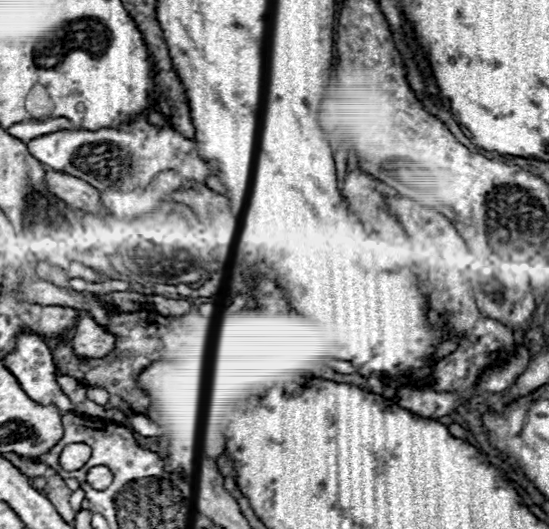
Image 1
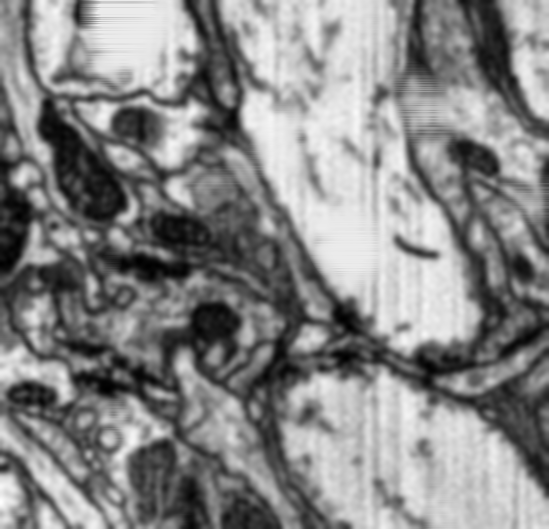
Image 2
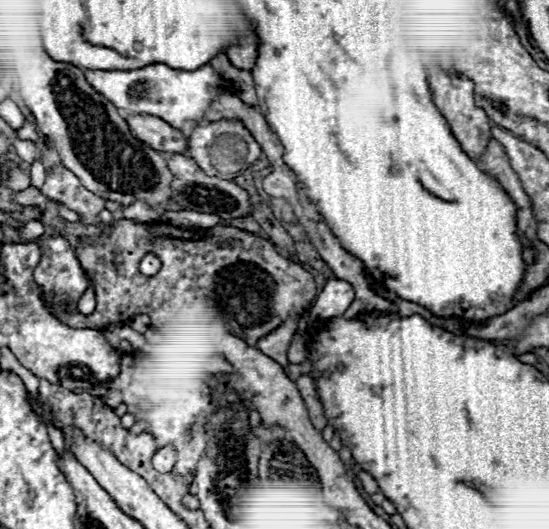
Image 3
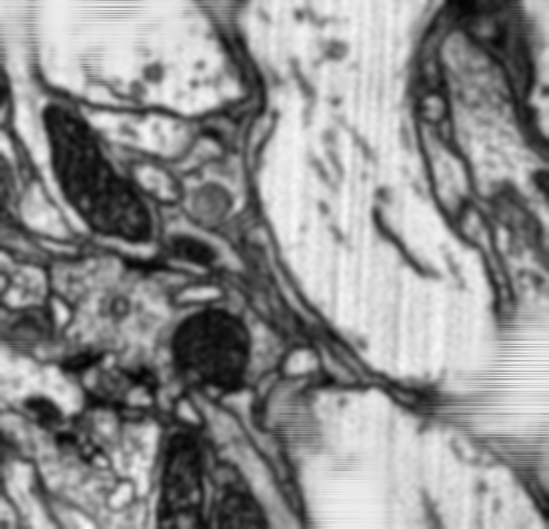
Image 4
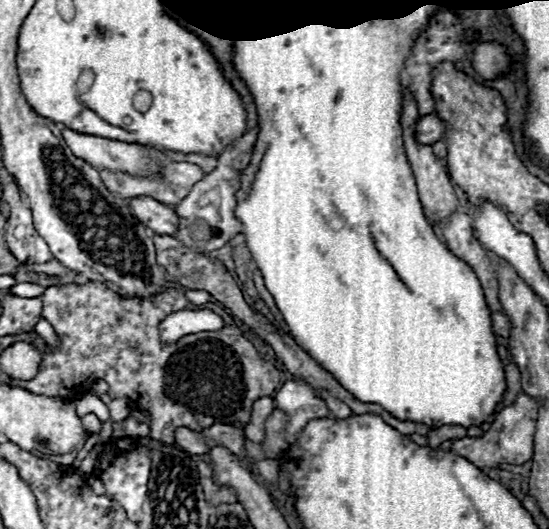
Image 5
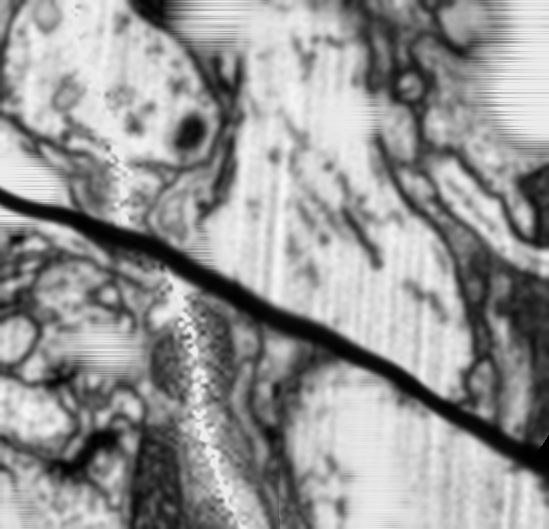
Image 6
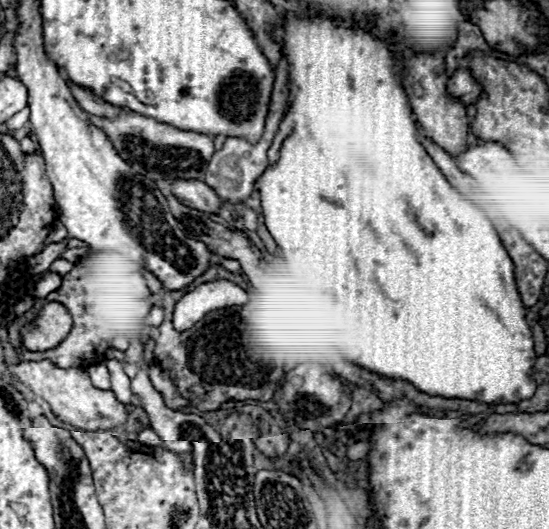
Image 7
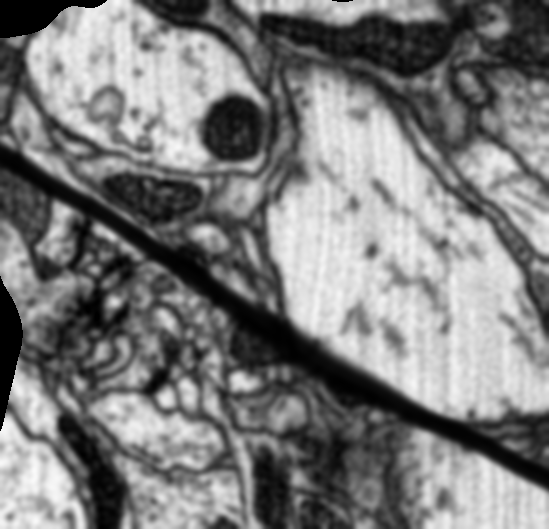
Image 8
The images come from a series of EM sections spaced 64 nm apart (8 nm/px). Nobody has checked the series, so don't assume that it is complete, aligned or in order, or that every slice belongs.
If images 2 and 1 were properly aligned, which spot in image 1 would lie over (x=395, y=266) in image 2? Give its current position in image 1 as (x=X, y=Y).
(x=357, y=287)

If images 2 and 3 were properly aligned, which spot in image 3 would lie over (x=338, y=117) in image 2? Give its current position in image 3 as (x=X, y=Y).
(x=351, y=72)

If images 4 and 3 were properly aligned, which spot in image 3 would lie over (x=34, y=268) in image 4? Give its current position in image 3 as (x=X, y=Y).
(x=60, y=237)

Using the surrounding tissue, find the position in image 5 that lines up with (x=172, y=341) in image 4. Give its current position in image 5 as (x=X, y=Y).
(x=162, y=370)

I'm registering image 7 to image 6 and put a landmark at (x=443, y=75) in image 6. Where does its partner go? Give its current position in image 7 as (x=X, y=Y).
(x=487, y=78)

